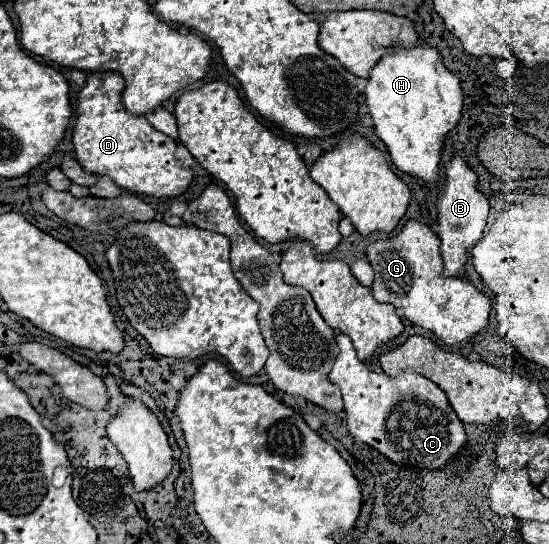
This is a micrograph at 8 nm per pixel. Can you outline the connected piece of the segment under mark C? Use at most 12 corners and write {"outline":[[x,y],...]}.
{"outline":[[360,361],[328,377],[354,439],[396,465],[444,467],[462,421],[430,379]]}

